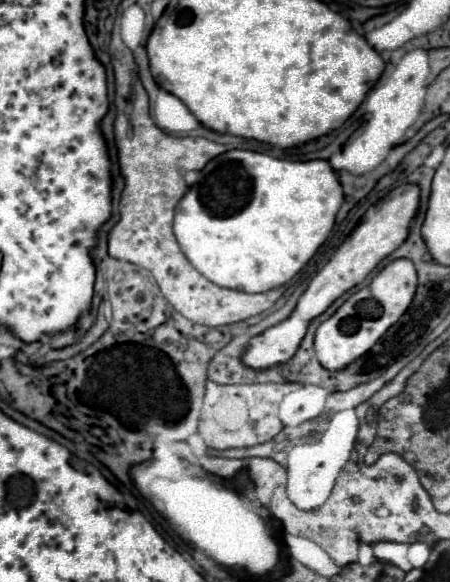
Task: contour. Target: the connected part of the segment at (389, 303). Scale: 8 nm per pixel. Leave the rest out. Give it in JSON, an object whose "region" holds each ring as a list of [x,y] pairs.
{"region":[[[399,258],[399,260],[393,260],[389,262],[373,280],[371,284],[367,286],[365,290],[365,296],[367,292],[371,294],[371,300],[373,302],[363,302],[363,290],[359,290],[357,294],[349,296],[345,300],[345,304],[331,316],[327,318],[319,328],[317,328],[317,334],[315,334],[315,352],[317,352],[317,360],[323,368],[335,372],[335,370],[343,370],[345,366],[349,366],[351,362],[355,362],[357,358],[361,358],[365,352],[369,352],[373,348],[373,344],[401,318],[401,314],[409,308],[409,302],[413,300],[413,294],[417,290],[417,272],[415,272],[415,266],[411,260],[407,258]]]}

